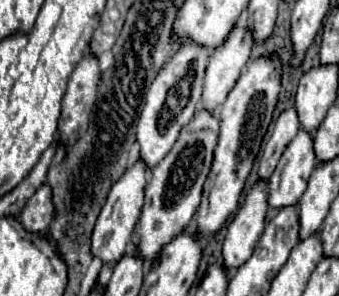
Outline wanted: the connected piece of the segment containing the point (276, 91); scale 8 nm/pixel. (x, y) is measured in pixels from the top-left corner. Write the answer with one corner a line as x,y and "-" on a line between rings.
275,52
263,54
255,60
251,60
229,96
225,98
225,104
219,108
219,120
221,120
221,136
217,144
217,152
213,156
213,166
207,176
201,206
195,216
197,232
199,236
215,234
225,220
237,210
241,190
245,186
245,180
251,172
253,160
259,152
261,140
269,128
269,122
273,118
273,110
279,102
281,94
281,82
283,82
283,66

